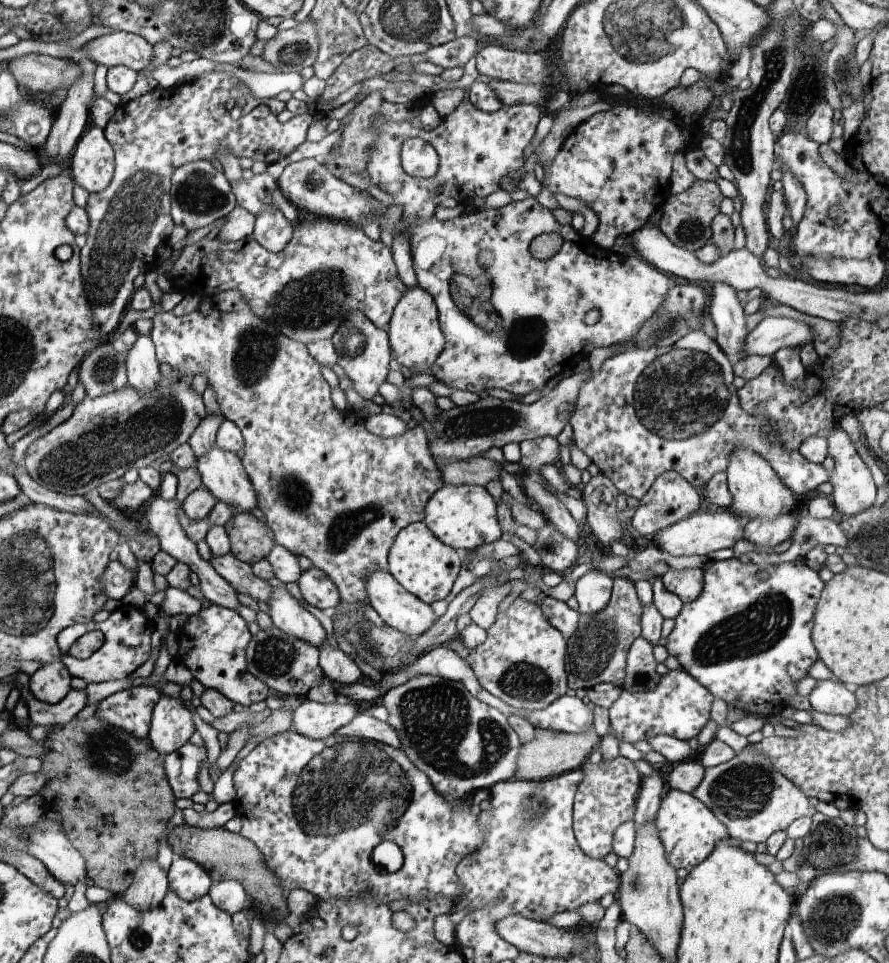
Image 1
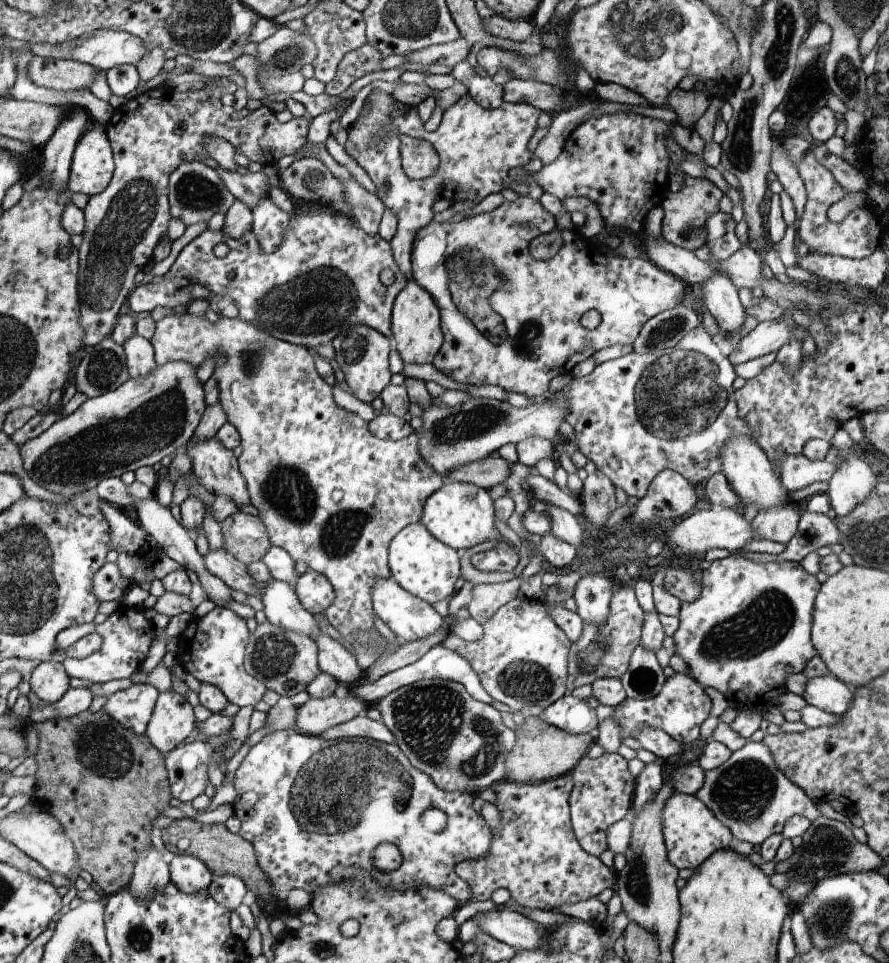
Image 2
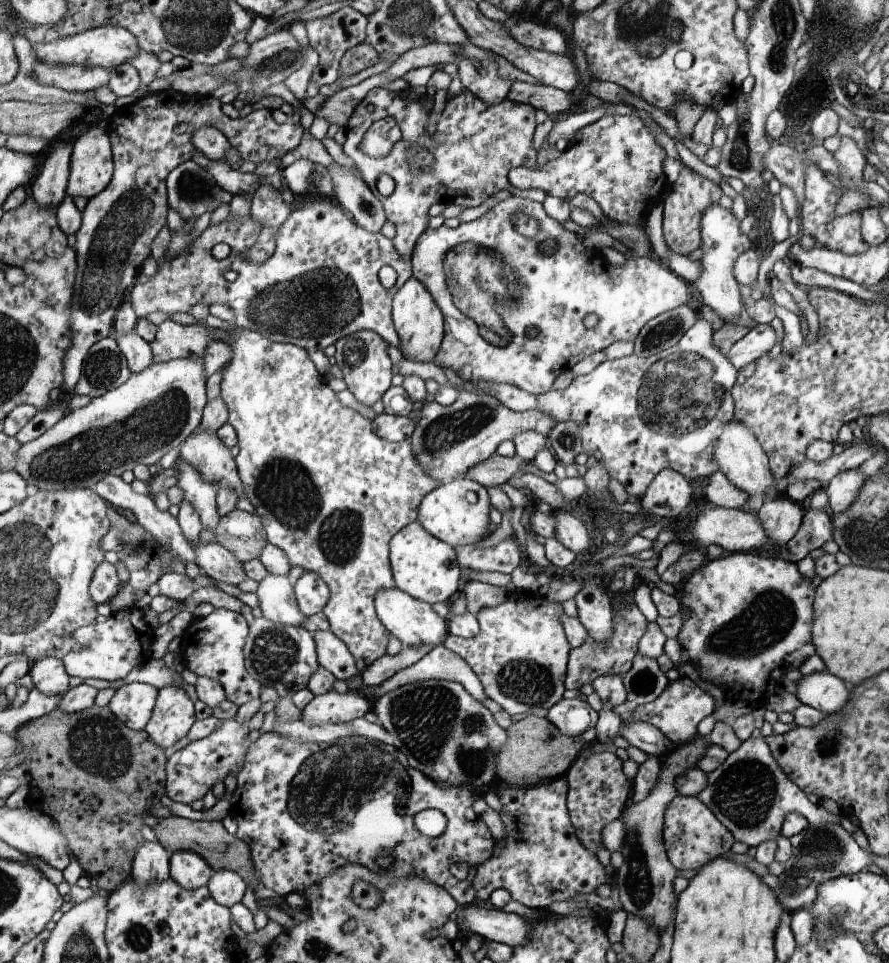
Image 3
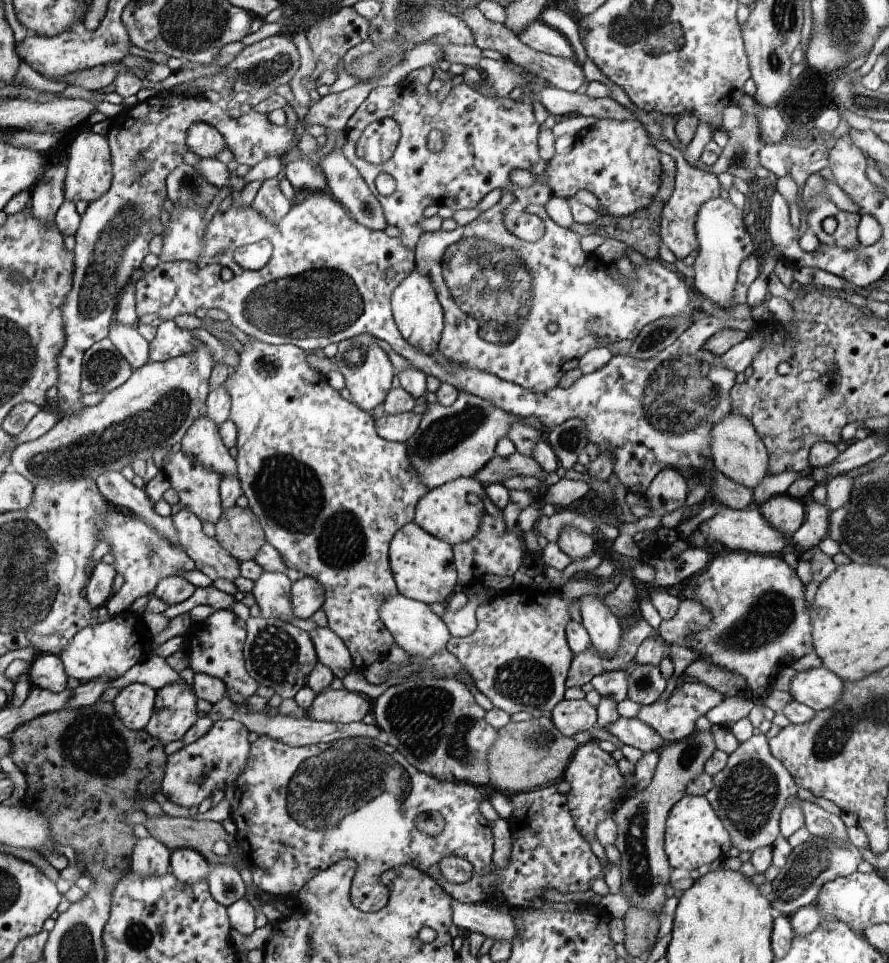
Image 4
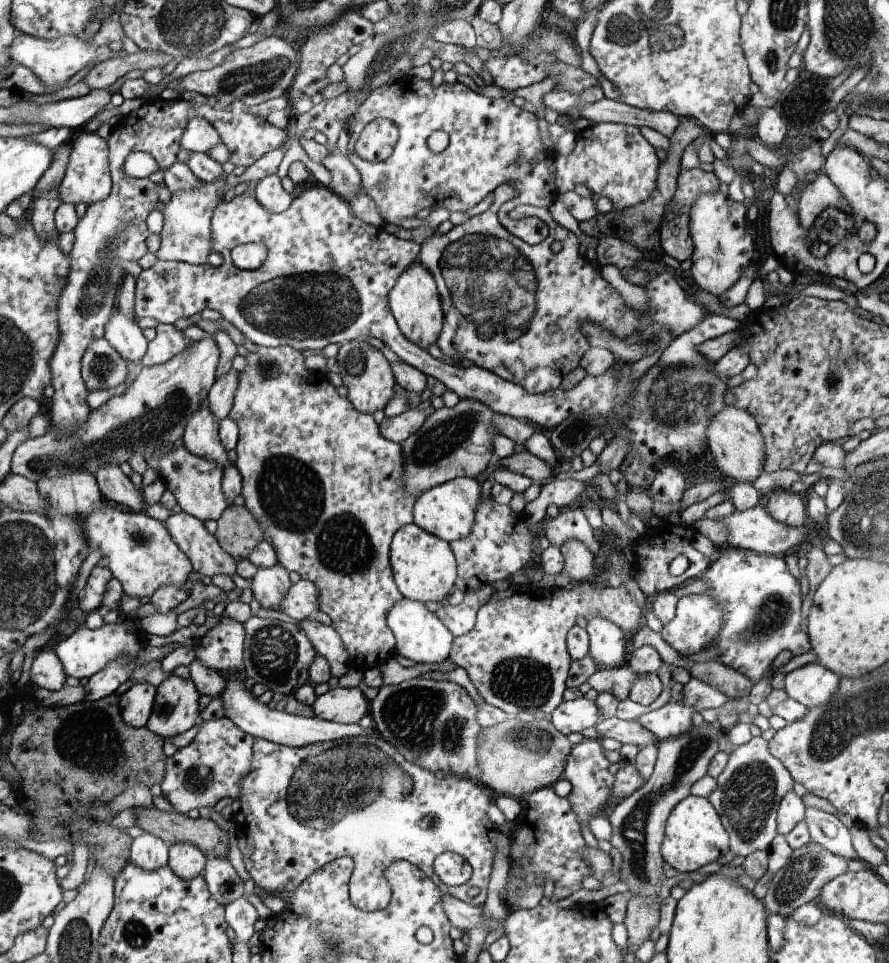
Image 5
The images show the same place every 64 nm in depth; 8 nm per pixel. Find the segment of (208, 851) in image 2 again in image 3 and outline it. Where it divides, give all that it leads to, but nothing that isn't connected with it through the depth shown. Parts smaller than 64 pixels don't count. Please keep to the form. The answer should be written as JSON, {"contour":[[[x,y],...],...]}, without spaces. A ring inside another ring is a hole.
{"contour":[[[182,817],[162,818],[162,821],[154,826],[159,843],[169,854],[178,851],[190,851],[200,855],[209,864],[212,870],[227,870],[238,873],[254,890],[262,886],[254,872],[254,862],[251,847],[246,841],[240,840],[236,835],[228,833],[222,820],[193,821]]]}

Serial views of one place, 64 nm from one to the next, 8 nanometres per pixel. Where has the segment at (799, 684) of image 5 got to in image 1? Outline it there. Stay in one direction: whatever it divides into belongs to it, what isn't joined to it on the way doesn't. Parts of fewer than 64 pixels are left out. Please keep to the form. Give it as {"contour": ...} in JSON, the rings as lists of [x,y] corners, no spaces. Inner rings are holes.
{"contour":[[[837,679],[817,680],[816,686],[807,698],[814,710],[824,714],[850,717],[858,706],[855,694]]]}

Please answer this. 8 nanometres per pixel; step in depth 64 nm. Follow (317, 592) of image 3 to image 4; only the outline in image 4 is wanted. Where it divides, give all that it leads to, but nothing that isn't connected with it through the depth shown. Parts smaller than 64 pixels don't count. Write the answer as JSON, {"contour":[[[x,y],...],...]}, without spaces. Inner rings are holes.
{"contour":[[[306,575],[294,583],[293,612],[298,618],[308,618],[323,608],[325,588],[313,576]]]}

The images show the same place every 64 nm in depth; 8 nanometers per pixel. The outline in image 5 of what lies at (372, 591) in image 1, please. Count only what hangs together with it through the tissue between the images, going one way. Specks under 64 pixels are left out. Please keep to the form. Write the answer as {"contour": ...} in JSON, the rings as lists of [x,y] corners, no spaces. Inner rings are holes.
{"contour":[[[406,597],[396,601],[387,612],[387,625],[395,633],[395,642],[398,644],[397,652],[402,656],[416,662],[428,662],[428,664],[440,663],[449,658],[456,636],[436,613],[428,610],[423,602],[413,601]]]}

